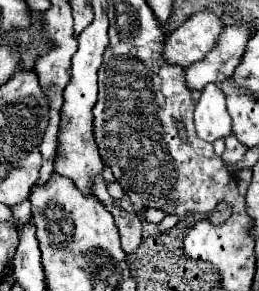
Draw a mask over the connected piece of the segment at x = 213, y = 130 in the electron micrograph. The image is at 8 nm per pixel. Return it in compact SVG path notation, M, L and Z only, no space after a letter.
M209 84L205 90L201 90L201 98L195 106L195 126L197 136L207 142L231 134L231 118L225 108L225 94L217 88L217 84Z

